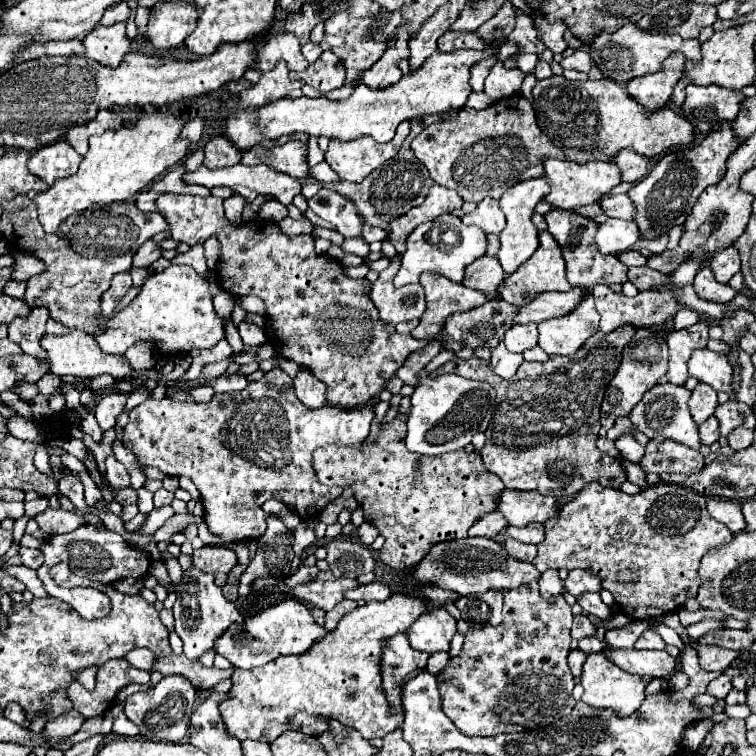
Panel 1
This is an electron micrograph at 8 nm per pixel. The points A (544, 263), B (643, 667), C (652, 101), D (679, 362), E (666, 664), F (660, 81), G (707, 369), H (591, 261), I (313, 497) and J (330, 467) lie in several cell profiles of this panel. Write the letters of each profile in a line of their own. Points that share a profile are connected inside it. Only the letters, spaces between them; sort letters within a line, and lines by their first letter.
A
B E
C F
D
G
H
I
J

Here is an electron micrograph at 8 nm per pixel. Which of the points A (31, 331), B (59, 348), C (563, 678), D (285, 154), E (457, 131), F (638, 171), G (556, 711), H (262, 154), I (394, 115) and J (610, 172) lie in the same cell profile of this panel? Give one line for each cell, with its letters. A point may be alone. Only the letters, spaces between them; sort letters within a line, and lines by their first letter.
A
B
C G
D H
E
F
I
J

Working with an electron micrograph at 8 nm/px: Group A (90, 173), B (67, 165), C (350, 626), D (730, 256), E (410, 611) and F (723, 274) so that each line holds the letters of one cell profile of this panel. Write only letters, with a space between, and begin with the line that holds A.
A
B
C E
D F

